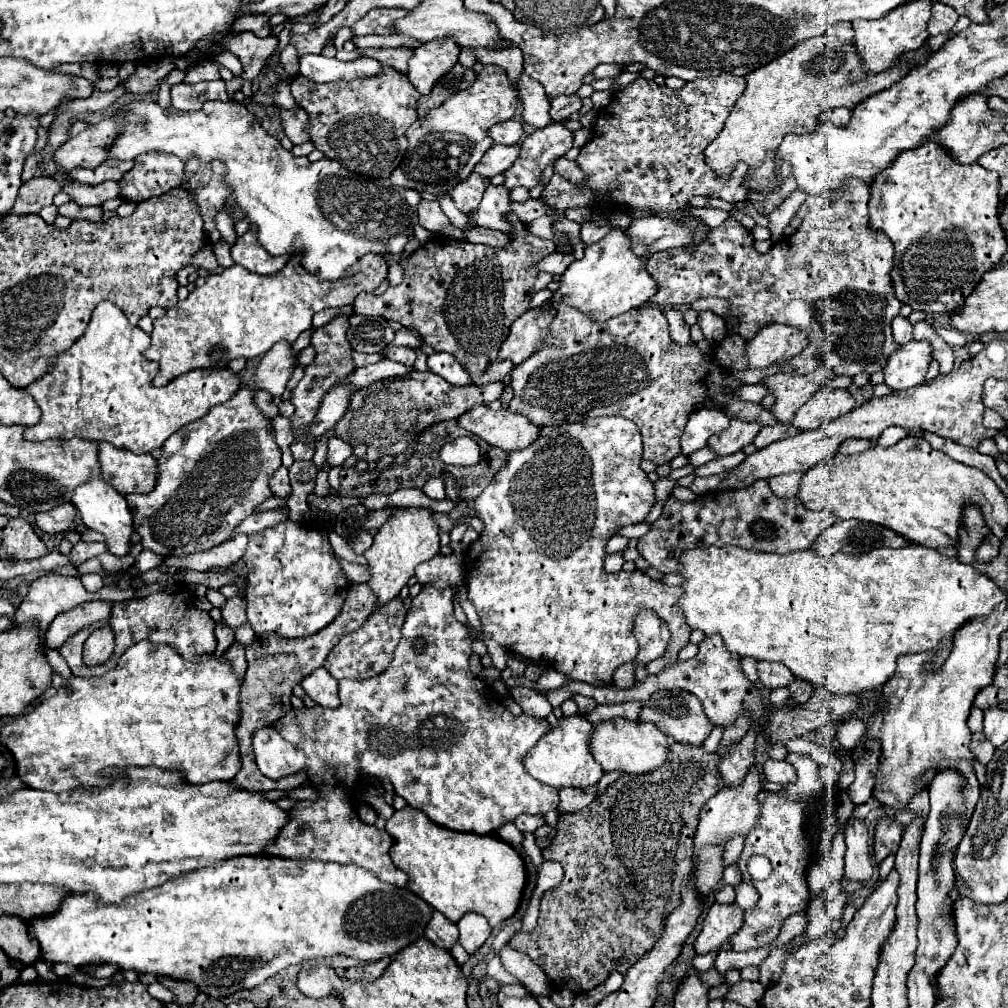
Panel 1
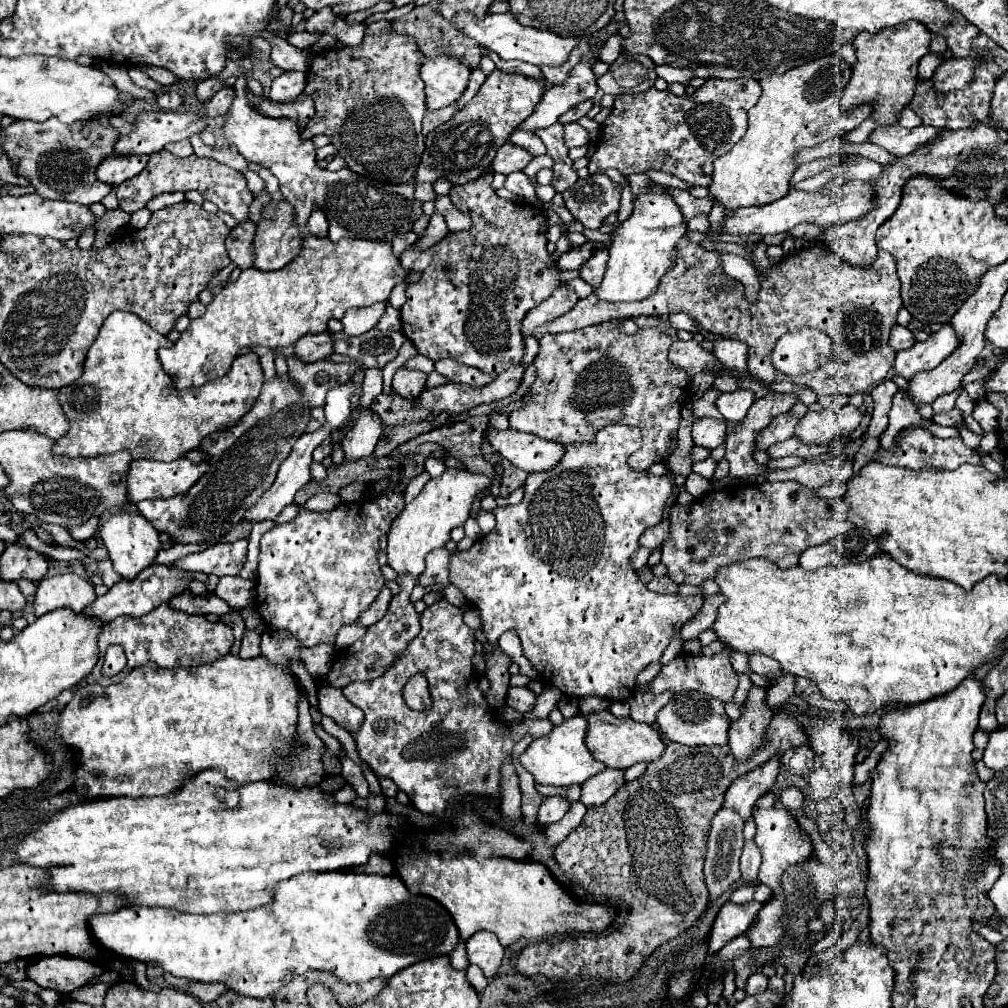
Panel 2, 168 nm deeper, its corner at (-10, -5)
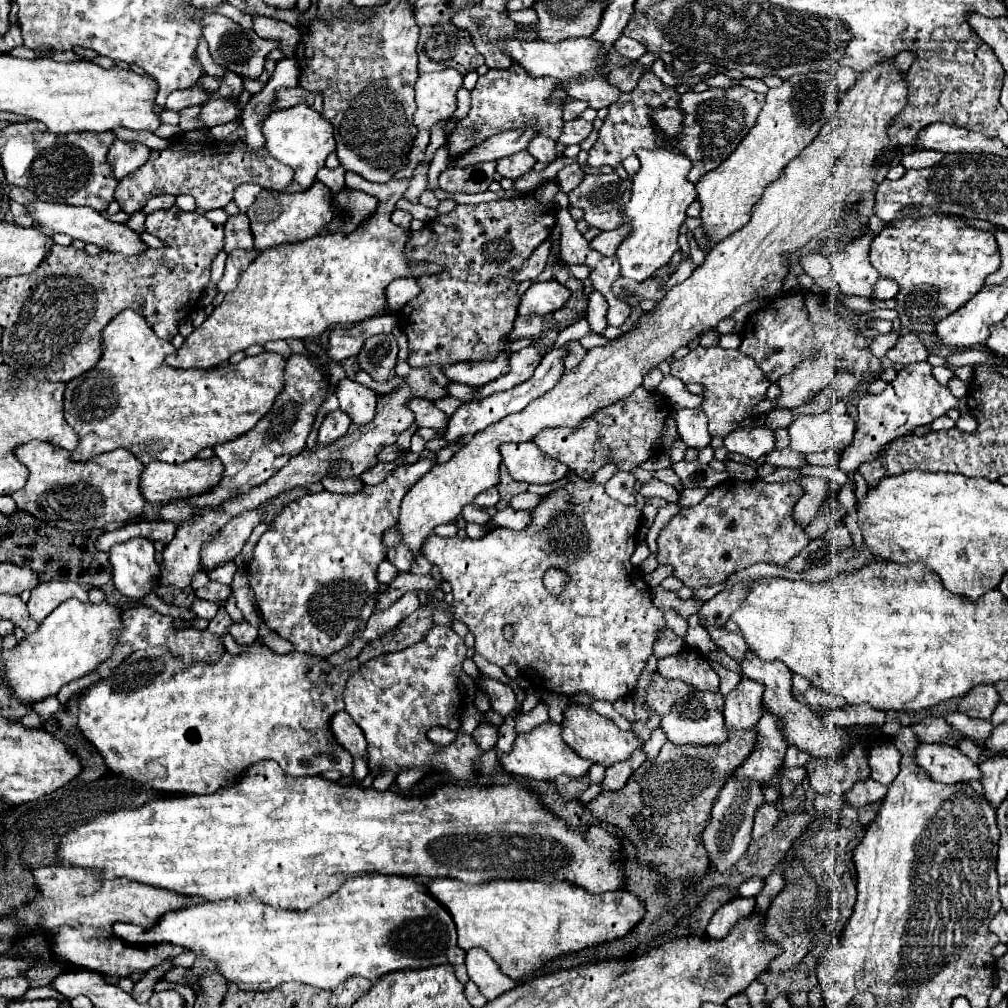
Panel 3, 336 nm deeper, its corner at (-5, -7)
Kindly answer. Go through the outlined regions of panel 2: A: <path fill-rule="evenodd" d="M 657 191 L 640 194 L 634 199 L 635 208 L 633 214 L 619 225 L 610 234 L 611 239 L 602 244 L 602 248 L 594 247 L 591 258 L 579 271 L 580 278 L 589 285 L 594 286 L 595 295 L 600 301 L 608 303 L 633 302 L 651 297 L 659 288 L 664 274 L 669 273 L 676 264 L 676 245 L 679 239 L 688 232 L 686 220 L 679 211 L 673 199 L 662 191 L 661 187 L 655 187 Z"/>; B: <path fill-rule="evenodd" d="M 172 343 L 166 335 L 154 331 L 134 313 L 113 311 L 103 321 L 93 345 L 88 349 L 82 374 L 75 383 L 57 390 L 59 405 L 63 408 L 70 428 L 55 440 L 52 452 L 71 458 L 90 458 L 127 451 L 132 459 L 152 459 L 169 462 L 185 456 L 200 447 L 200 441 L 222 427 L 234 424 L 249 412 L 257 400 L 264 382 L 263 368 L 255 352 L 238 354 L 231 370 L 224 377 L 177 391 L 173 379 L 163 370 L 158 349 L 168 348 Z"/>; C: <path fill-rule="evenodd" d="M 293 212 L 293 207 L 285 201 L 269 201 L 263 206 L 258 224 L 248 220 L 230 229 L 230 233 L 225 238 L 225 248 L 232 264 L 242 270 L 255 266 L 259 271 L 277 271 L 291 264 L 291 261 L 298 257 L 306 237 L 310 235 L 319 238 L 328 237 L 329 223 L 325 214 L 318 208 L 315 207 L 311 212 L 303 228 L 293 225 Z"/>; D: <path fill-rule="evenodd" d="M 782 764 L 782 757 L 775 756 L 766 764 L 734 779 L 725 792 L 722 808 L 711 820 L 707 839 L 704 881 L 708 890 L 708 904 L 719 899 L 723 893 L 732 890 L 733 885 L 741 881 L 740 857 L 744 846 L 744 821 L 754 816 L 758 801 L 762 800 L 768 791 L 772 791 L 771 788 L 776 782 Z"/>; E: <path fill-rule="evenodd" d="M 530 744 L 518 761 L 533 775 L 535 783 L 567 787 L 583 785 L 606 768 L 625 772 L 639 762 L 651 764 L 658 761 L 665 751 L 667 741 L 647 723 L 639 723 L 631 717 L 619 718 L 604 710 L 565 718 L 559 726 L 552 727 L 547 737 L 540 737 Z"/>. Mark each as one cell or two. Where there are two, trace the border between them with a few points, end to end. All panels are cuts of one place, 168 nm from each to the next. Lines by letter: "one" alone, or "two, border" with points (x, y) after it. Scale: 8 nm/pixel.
A: two, border (620, 226), (615, 231), (611, 241), (609, 256), (603, 274), (594, 286)
B: one
C: two, border (257, 224), (251, 246), (253, 250), (253, 265)
D: two, border (722, 808), (733, 809), (744, 820)
E: two, border (586, 716), (587, 728), (584, 743), (588, 750), (606, 767)

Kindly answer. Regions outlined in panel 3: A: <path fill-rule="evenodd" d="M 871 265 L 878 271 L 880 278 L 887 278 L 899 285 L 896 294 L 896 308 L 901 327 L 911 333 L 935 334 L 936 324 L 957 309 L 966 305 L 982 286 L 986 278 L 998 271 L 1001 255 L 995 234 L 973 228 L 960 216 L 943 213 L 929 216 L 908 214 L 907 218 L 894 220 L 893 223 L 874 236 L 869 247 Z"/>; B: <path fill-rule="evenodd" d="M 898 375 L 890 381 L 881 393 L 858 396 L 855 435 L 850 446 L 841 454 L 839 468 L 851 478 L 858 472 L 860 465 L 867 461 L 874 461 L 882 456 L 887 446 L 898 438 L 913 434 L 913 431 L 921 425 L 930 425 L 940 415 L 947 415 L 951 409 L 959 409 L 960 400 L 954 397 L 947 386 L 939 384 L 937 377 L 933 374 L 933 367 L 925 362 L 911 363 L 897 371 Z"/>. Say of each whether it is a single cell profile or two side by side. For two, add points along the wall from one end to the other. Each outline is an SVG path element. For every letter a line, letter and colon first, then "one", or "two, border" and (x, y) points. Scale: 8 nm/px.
A: one
B: one

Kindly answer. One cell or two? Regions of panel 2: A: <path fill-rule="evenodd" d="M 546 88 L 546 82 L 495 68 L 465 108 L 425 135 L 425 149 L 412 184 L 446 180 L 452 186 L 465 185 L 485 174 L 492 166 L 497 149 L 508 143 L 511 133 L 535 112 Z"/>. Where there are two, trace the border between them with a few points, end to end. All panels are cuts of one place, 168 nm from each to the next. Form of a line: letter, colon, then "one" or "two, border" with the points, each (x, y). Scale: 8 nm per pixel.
A: one

